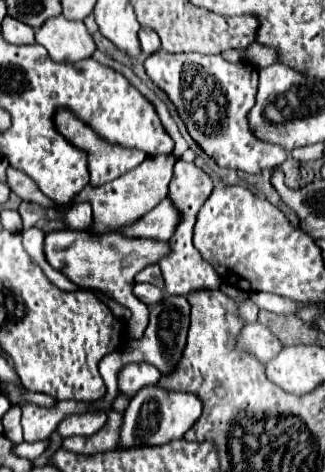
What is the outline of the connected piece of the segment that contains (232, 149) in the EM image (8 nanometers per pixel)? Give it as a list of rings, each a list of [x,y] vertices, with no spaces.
[[[155,51],[145,59],[145,71],[151,81],[161,87],[175,103],[189,135],[203,147],[211,157],[219,157],[229,167],[247,169],[249,173],[269,171],[279,167],[287,153],[281,145],[261,141],[253,135],[247,113],[253,109],[257,95],[257,67],[251,63],[229,63],[221,55],[201,53],[167,53]]]

